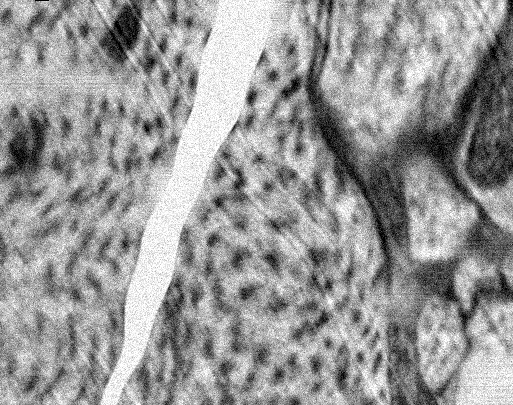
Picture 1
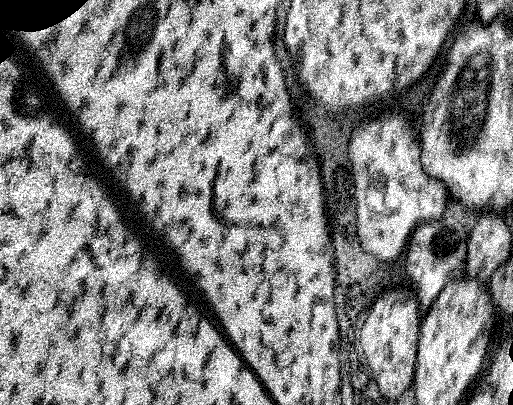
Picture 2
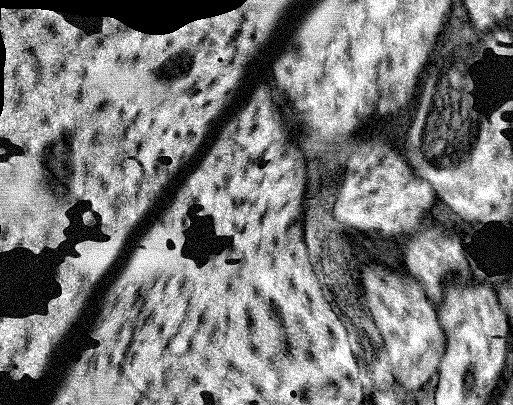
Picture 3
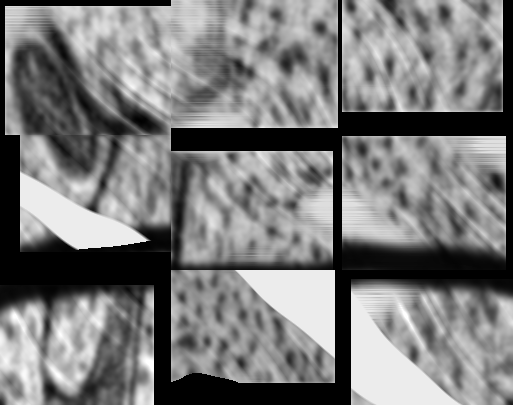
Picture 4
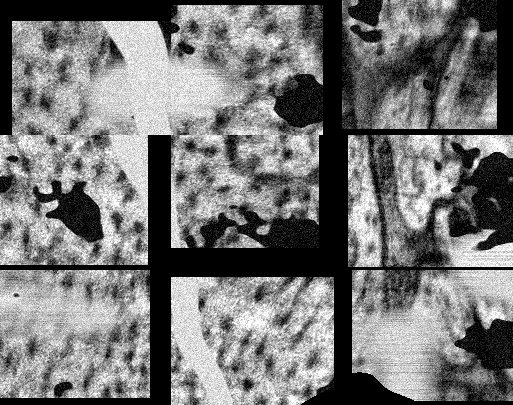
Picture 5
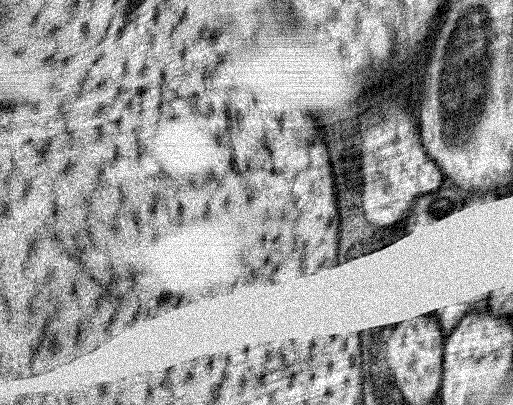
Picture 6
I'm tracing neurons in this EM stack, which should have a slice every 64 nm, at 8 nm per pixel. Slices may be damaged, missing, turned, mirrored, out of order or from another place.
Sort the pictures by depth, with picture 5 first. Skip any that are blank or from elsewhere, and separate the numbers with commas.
5, 2, 6, 4, 1, 3

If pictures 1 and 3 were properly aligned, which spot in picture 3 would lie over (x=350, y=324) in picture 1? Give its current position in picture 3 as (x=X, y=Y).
(x=269, y=268)

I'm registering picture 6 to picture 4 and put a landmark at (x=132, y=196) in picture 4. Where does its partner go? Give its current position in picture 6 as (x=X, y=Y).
(x=406, y=181)

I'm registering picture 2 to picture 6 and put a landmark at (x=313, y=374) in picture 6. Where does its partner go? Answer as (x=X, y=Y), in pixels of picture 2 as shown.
(x=294, y=358)

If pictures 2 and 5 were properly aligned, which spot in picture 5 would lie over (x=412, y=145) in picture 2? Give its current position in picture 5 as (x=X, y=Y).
(x=424, y=116)

